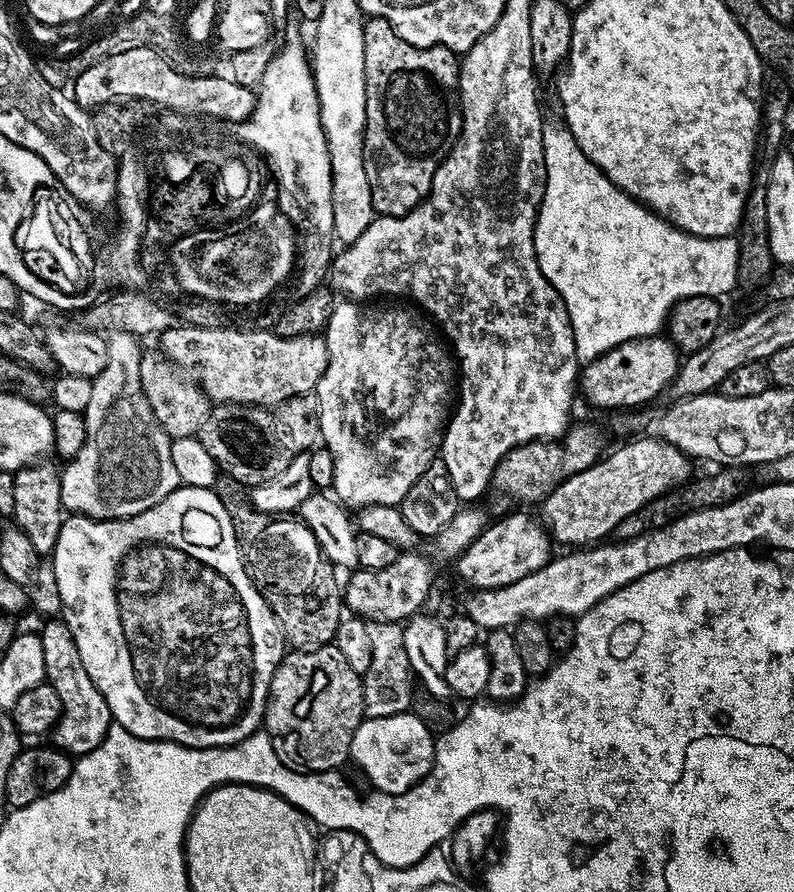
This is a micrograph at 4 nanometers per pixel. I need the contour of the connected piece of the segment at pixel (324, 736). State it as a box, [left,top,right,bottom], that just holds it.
[263,643,364,772]

